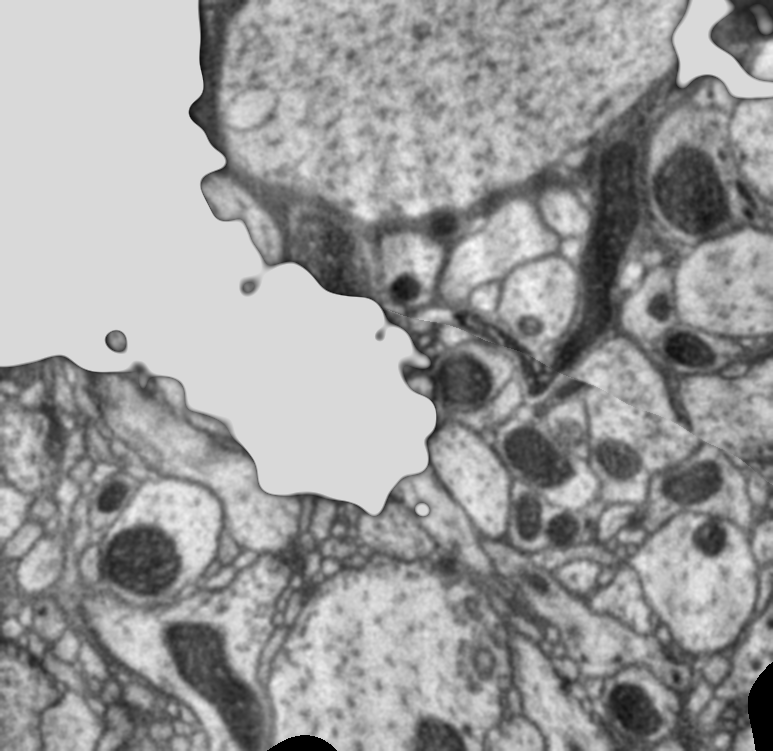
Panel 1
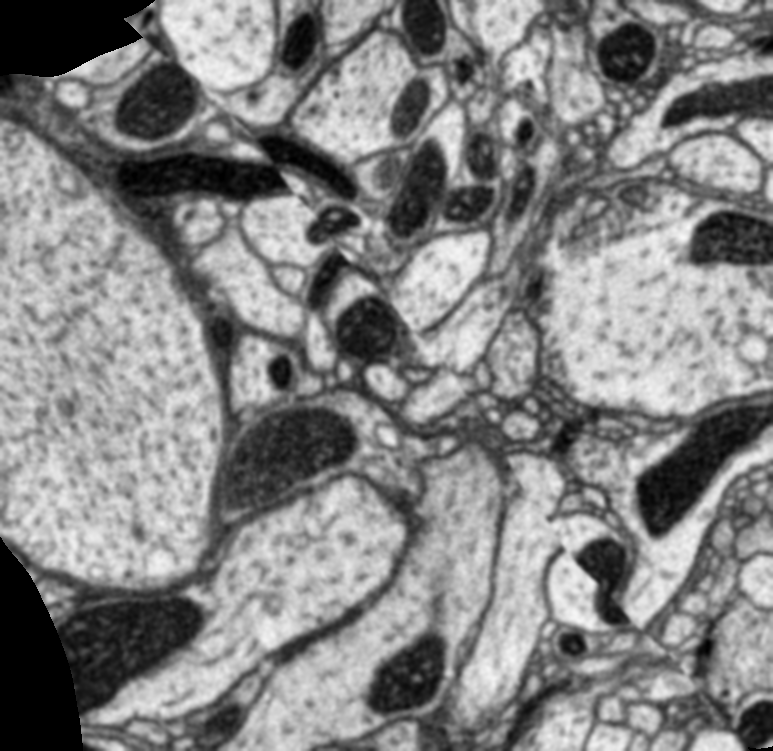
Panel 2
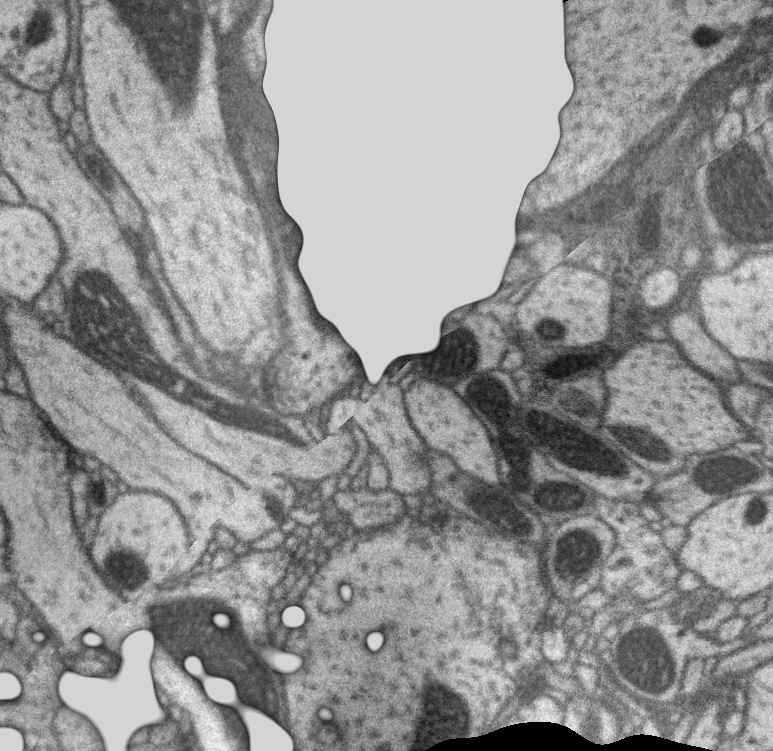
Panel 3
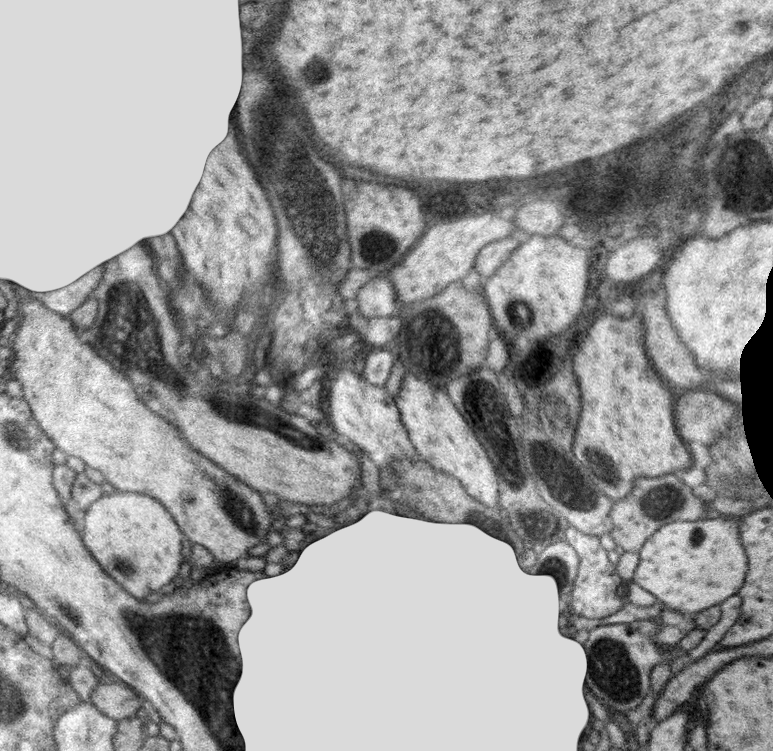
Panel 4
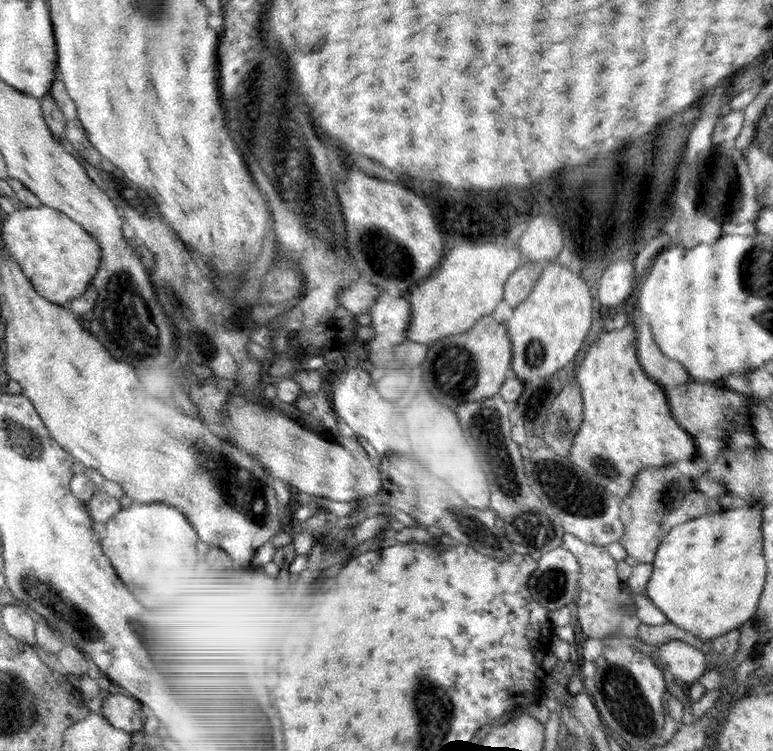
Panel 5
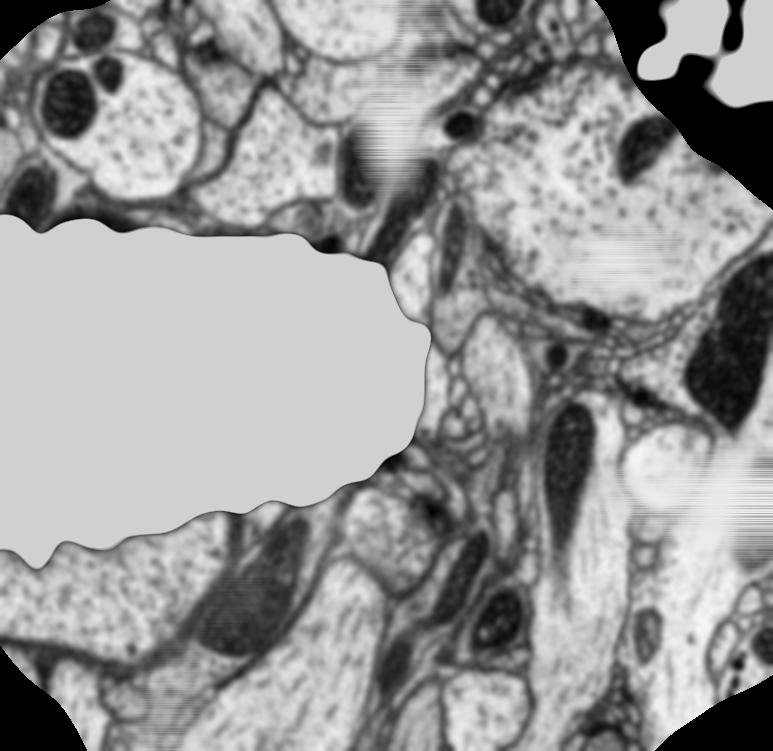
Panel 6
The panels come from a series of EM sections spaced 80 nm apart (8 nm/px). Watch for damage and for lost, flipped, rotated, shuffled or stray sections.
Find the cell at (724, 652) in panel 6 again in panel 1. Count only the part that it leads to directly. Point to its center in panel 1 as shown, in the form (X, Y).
(4, 510)

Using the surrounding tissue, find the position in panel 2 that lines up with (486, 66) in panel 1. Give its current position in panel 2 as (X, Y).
(66, 326)

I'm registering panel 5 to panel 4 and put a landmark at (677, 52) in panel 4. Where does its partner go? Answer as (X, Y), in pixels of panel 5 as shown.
(651, 58)

